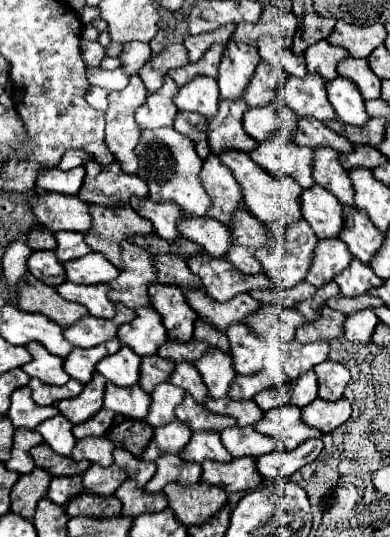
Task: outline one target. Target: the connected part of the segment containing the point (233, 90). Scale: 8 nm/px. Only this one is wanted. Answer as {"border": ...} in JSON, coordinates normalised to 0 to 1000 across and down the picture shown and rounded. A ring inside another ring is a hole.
{"border":[[[590,74],[579,82],[569,115],[564,115],[564,138],[559,138],[559,160],[564,179],[600,186],[615,182],[631,156],[641,153],[651,127],[662,123],[667,104],[662,89],[646,82],[610,82]]]}

